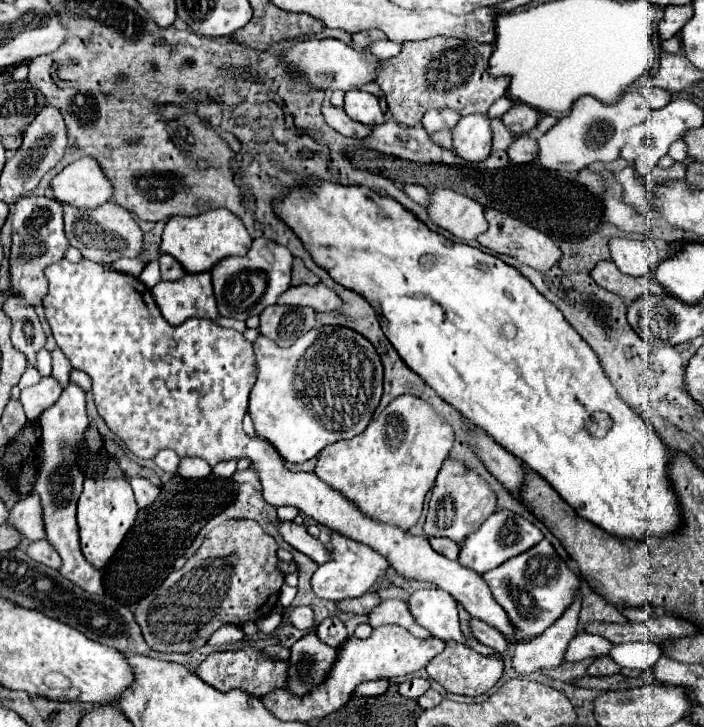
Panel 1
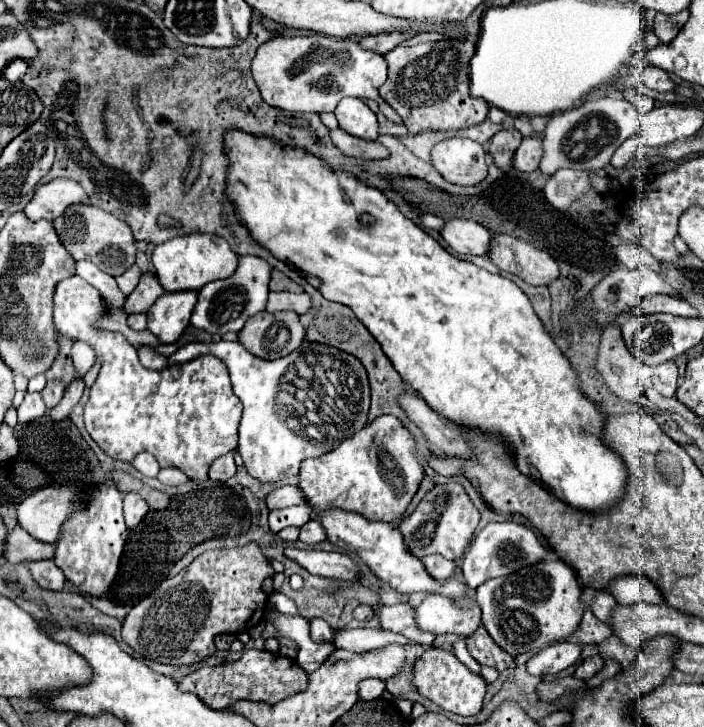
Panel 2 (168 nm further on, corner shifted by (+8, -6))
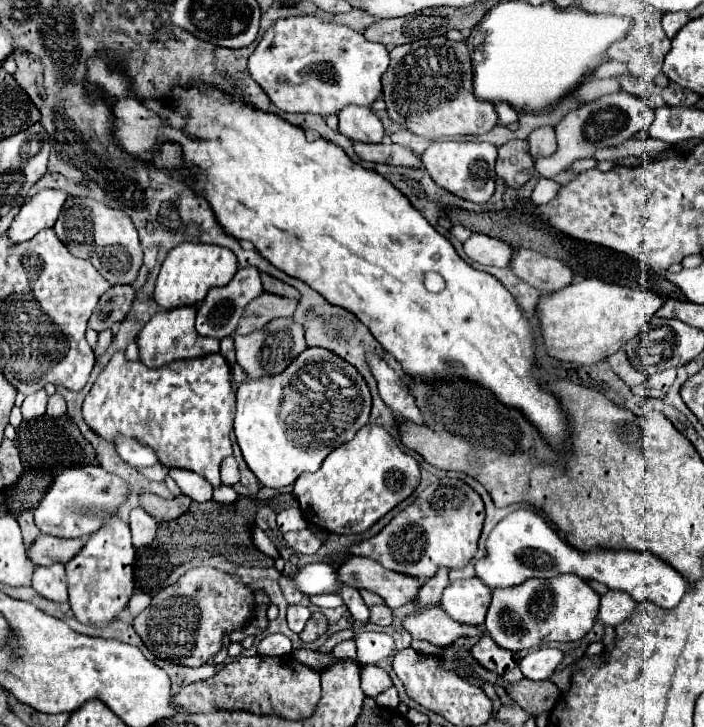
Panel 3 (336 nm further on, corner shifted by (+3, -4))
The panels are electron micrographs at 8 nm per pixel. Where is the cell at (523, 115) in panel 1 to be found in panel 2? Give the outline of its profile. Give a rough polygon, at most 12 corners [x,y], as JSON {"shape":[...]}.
{"shape":[[500,129],[490,139],[494,163],[508,171],[522,141],[518,129]]}

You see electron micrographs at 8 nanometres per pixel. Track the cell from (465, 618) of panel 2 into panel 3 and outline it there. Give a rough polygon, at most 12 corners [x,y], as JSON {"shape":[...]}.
{"shape":[[477,577],[453,581],[441,607],[455,621],[483,625],[491,589]]}

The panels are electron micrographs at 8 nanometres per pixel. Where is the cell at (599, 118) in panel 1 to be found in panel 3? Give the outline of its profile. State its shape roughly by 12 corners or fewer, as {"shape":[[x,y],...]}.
{"shape":[[617,91],[569,111],[557,151],[537,159],[553,177],[573,161],[635,137],[655,111]]}

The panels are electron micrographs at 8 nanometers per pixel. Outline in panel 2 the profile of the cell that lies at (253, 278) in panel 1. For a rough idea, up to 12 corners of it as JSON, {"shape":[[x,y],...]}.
{"shape":[[242,255],[228,279],[198,291],[190,323],[240,331],[266,309],[268,261]]}

